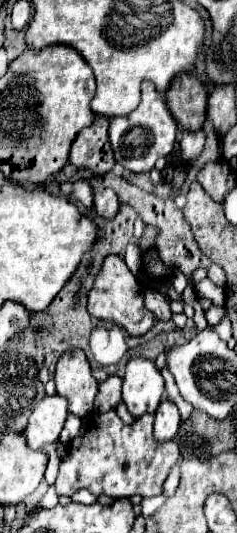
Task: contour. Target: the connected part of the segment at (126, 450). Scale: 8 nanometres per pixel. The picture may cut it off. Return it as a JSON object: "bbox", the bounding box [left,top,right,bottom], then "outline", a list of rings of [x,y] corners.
{"bbox":[55,411,181,497],"outline":[[[93,411],[83,419],[83,427],[79,437],[75,437],[69,447],[69,455],[59,467],[59,475],[55,481],[57,495],[73,495],[79,489],[89,489],[93,495],[109,495],[117,497],[153,497],[163,491],[163,483],[181,459],[179,445],[171,443],[155,443],[153,441],[153,415],[143,415],[133,425],[125,425],[115,411],[99,413]]]}

